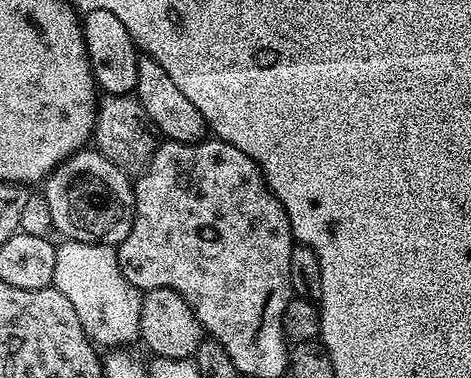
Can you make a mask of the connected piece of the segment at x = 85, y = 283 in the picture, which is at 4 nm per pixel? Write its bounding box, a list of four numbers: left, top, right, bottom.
[53,240,143,347]

